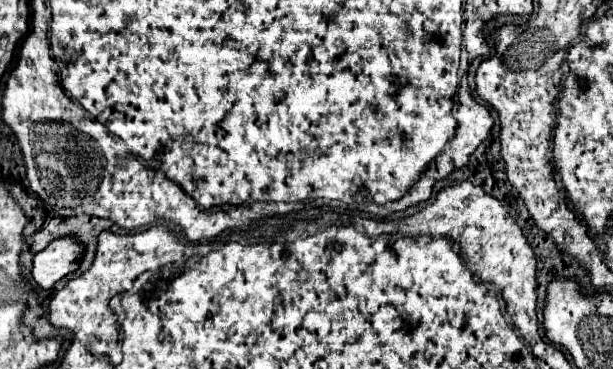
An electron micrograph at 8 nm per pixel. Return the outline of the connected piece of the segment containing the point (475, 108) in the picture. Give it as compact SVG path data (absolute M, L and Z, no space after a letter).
M460 88L460 100L454 106L454 118L458 118L458 128L446 152L436 156L436 182L444 180L450 172L462 168L470 154L488 138L494 120L488 108L472 100L468 88Z

